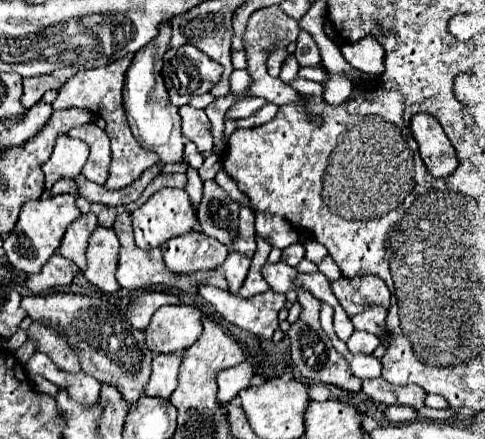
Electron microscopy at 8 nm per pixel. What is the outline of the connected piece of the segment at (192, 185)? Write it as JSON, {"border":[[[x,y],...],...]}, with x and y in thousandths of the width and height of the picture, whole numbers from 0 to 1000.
{"border":[[[386,383],[381,396],[386,396],[386,424],[381,424],[381,437],[390,442],[398,469],[406,474],[410,460],[414,460],[414,428],[419,428],[419,415],[414,415],[406,387],[398,387],[398,383]]]}

